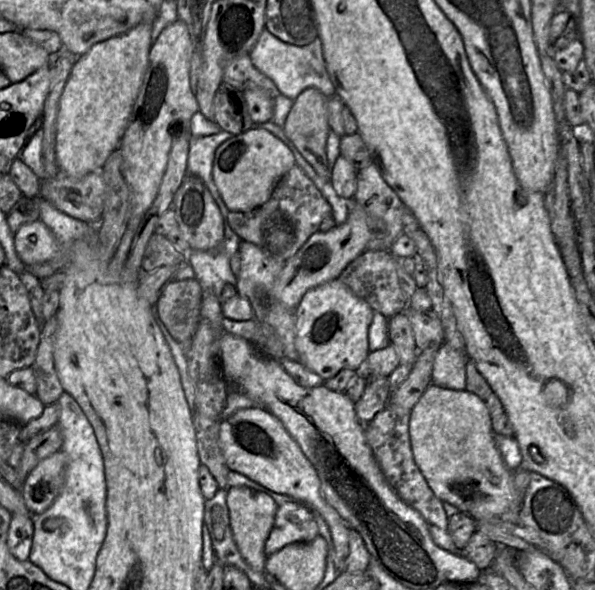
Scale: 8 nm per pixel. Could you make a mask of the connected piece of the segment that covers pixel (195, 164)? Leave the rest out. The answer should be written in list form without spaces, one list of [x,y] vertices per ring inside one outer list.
[[[225,130],[209,136],[192,135],[186,174],[203,179],[204,184],[211,184],[211,181],[214,181],[213,162],[216,150],[234,136]]]

